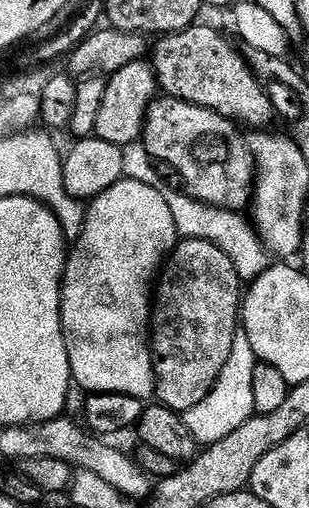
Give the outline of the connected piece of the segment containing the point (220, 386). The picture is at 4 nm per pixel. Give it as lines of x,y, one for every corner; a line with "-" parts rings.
237,335
234,339
234,347
230,351
230,359
226,359
226,367
222,367
222,375
216,386
198,403
198,407
190,407
190,411
182,414
190,435
201,446
207,447
226,439
230,431
238,431
246,419
250,419
255,413
254,407
254,367
258,364
254,351
250,347
248,338

